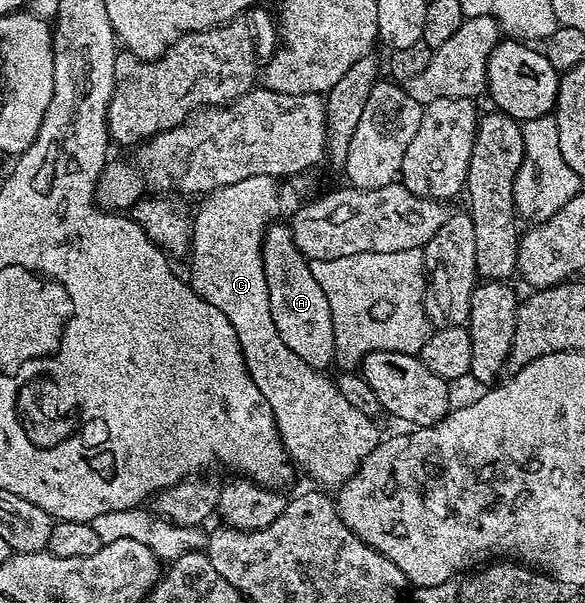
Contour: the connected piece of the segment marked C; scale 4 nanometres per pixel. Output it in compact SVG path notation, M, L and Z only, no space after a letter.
M249 177L247 181L225 185L215 189L213 193L205 194L203 201L206 202L203 203L202 210L196 215L193 214L192 217L192 236L190 238L190 253L192 256L189 258L191 261L188 284L191 289L196 291L196 295L200 295L208 303L212 303L212 307L220 307L220 311L224 311L224 315L228 315L228 323L232 323L232 331L236 331L238 336L238 342L248 367L248 375L252 375L252 383L256 383L256 387L260 387L260 395L264 395L264 399L268 399L268 407L272 407L272 415L276 419L278 434L282 436L282 442L291 462L301 472L303 469L312 480L319 481L322 484L319 486L330 487L326 485L334 485L333 487L341 487L362 466L363 459L378 445L380 434L378 434L377 424L379 422L373 417L364 415L364 411L356 411L356 407L352 407L352 403L348 403L348 399L344 399L344 395L340 395L337 384L331 378L330 381L326 378L327 374L325 372L313 369L308 363L304 363L304 359L300 359L300 355L296 355L296 351L292 351L292 347L288 347L284 343L284 339L280 339L280 335L276 331L276 323L272 323L272 311L270 310L270 300L268 299L268 283L264 275L264 259L262 258L262 238L265 237L267 228L272 221L270 213L274 213L278 209L278 197L272 190L261 189L258 185L261 185L259 178Z

